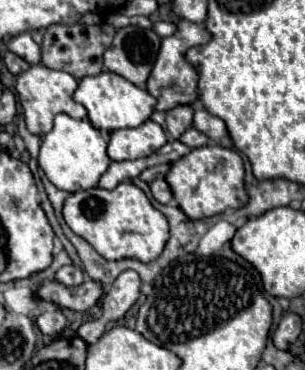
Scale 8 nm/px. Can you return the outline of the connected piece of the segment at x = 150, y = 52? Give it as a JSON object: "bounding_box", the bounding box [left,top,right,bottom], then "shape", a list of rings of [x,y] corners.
{"bounding_box":[105,25,161,87],"shape":[[[135,25],[117,29],[113,45],[105,51],[105,67],[133,85],[143,87],[157,59],[159,47],[161,39],[153,29],[141,29]]]}

